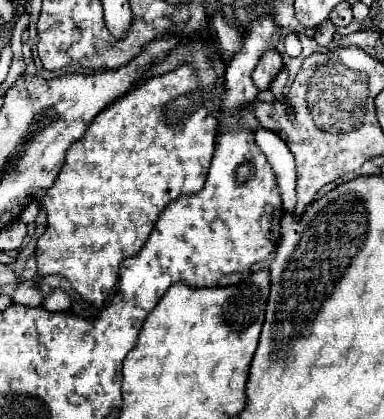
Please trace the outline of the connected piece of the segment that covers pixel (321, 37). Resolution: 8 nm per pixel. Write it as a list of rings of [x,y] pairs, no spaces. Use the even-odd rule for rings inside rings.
[[[326,21],[326,23],[322,23],[320,27],[316,27],[316,31],[314,31],[314,35],[312,35],[312,39],[314,39],[318,45],[330,43],[332,37],[334,37],[334,23],[332,23],[332,21]]]

